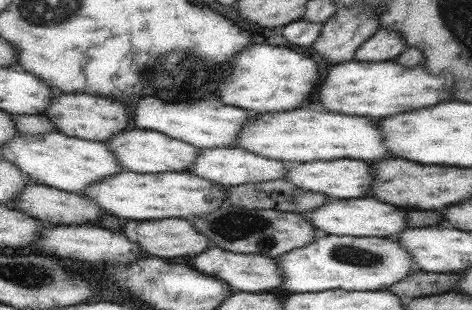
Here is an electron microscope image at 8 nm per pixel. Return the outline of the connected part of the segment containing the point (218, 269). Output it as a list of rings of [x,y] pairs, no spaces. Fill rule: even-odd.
[[[216,246],[210,248],[187,258],[182,263],[188,263],[188,266],[199,270],[200,273],[207,274],[208,277],[216,277],[220,281],[224,281],[226,285],[230,285],[234,292],[244,293],[258,293],[266,292],[270,289],[280,288],[282,277],[278,273],[276,267],[276,258],[264,257],[264,255],[256,255],[256,253],[232,253],[229,251],[222,251]]]

